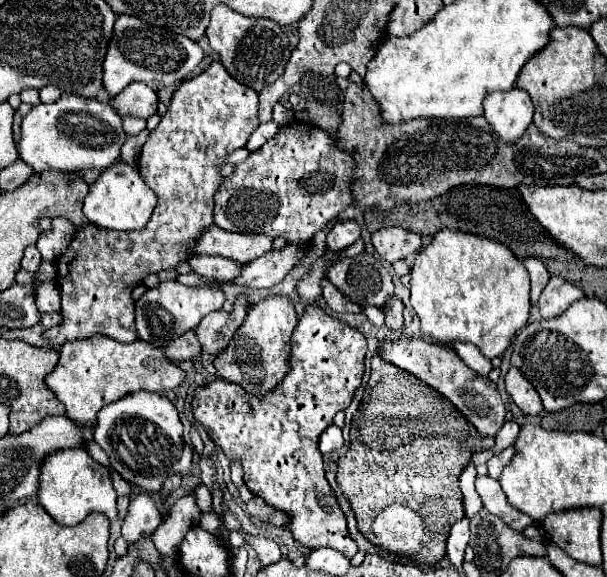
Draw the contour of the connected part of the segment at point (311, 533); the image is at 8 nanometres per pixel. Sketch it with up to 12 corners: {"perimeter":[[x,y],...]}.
{"perimeter":[[311,304],[291,372],[217,378],[193,418],[295,540],[357,554],[319,436],[365,374],[363,332]]}

